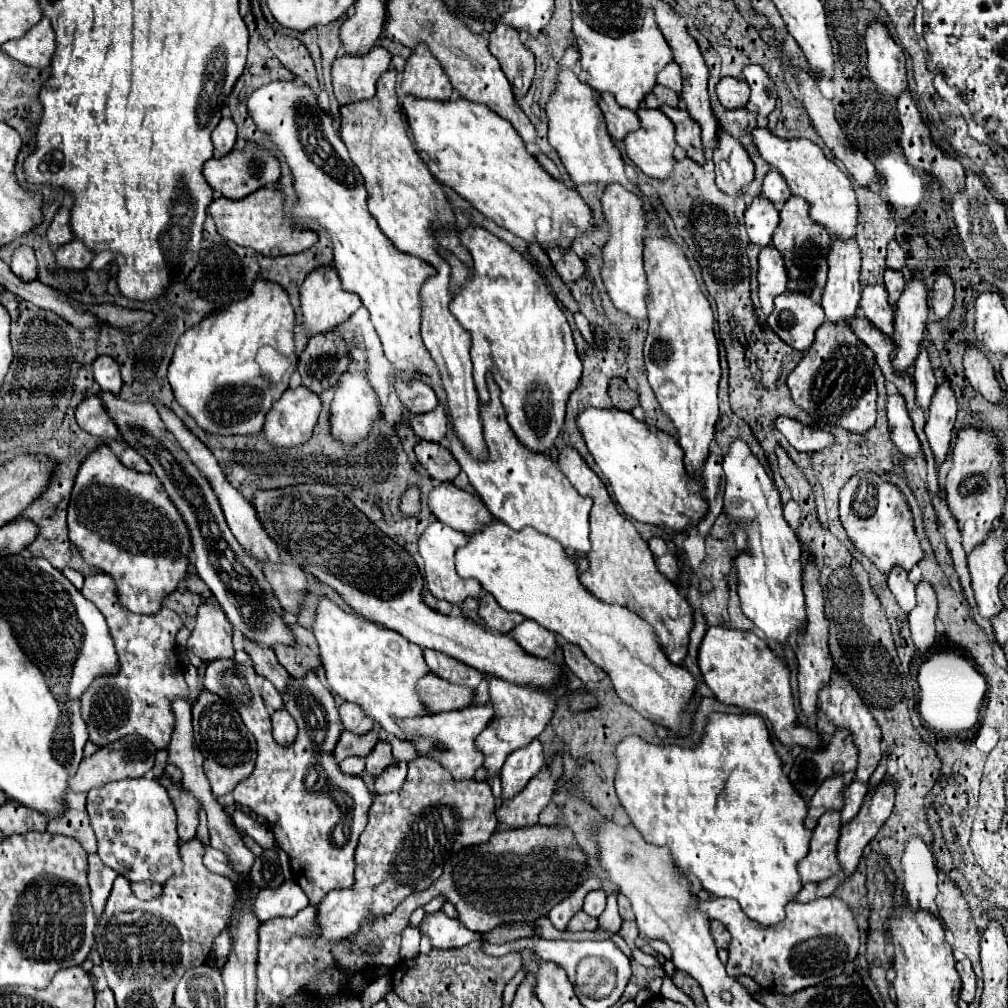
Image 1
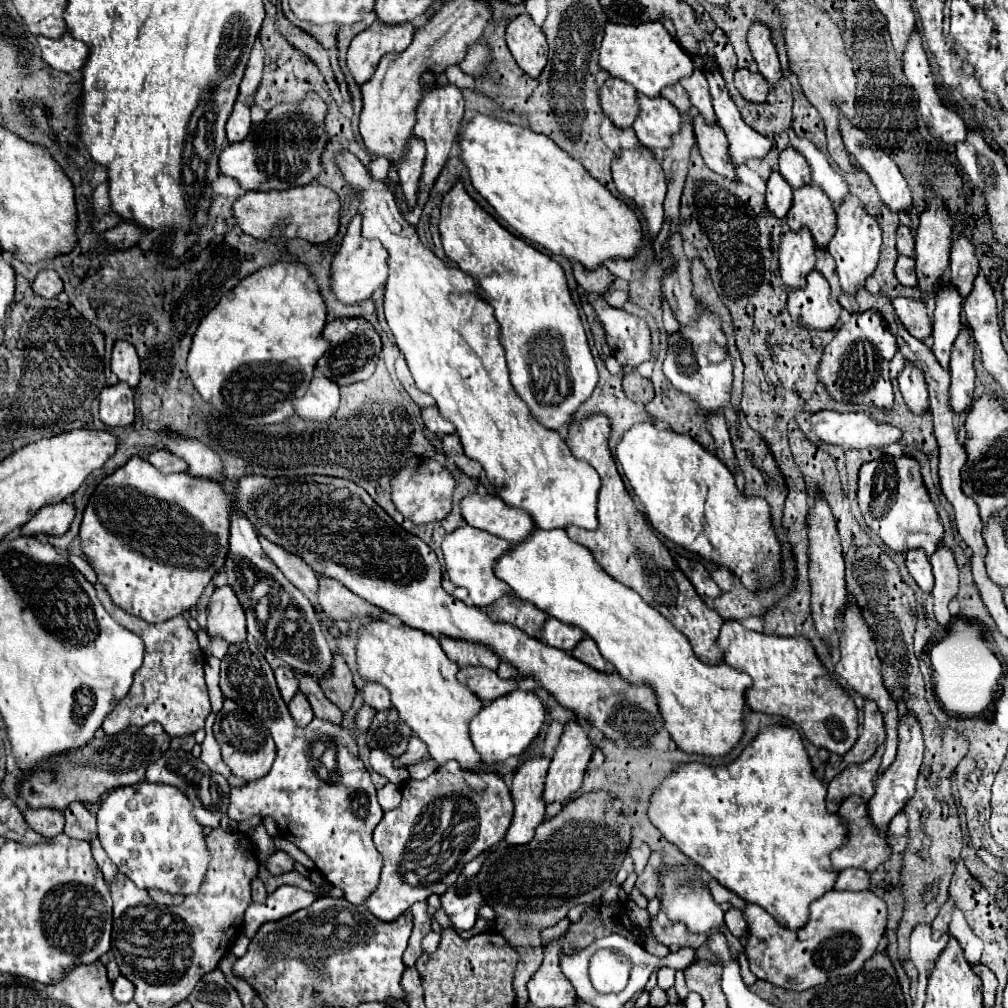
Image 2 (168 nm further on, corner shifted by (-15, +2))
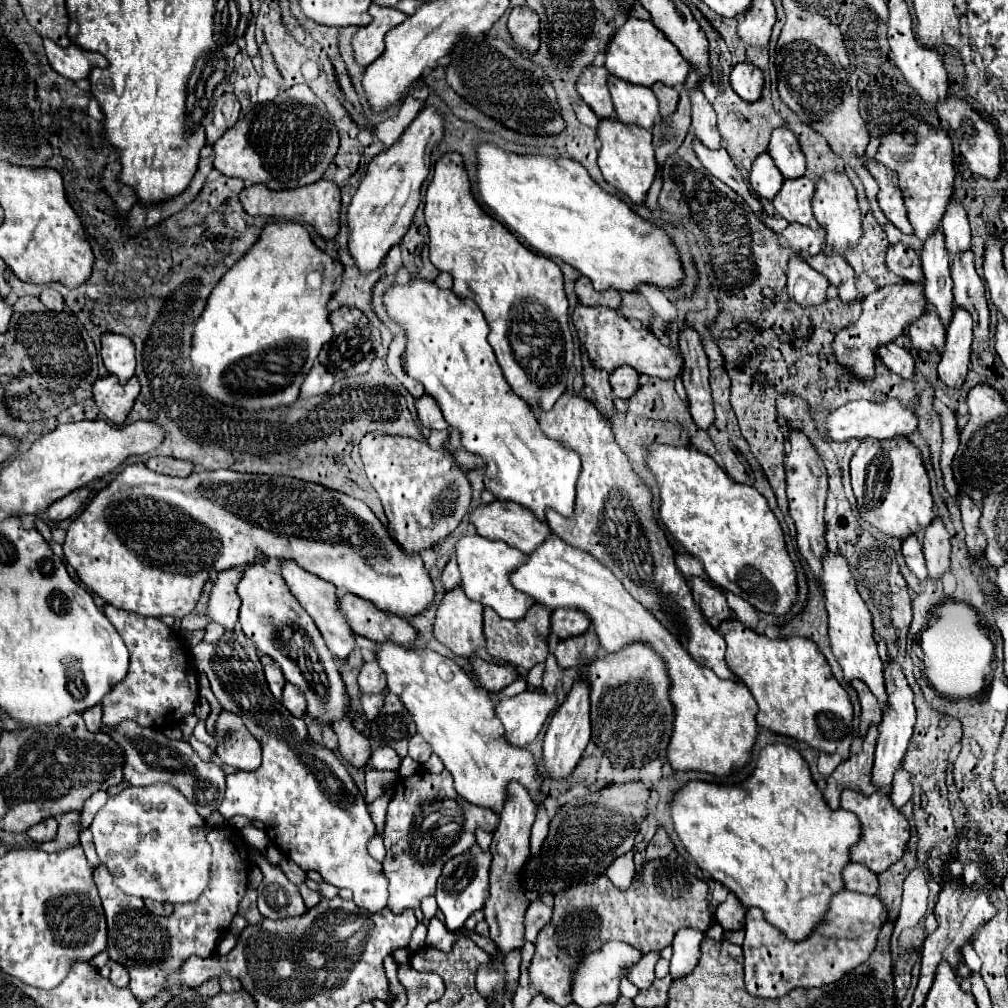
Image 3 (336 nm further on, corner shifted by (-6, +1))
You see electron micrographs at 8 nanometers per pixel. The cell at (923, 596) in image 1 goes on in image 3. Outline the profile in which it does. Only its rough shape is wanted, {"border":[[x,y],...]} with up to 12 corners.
{"border":[[941,517],[923,537],[931,579],[949,571],[951,543]]}

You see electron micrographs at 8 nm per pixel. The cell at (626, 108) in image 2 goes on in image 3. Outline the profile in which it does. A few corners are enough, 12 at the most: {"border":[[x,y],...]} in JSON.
{"border":[[589,65],[577,93],[597,113],[613,117],[607,69]]}

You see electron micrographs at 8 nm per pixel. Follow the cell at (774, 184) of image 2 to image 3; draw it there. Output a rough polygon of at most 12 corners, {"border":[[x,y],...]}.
{"border":[[767,151],[753,161],[751,189],[773,199],[783,185]]}

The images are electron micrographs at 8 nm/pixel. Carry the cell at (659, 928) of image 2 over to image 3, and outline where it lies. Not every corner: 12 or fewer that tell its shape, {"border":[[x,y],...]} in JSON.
{"border":[[679,853],[555,895],[529,981],[573,1003],[571,969],[603,941],[645,955],[711,925]]}

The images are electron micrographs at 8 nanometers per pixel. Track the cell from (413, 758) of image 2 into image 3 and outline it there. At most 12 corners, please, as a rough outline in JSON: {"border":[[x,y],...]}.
{"border":[[423,737],[409,739],[409,755],[417,763],[425,763],[431,757],[431,747]]}

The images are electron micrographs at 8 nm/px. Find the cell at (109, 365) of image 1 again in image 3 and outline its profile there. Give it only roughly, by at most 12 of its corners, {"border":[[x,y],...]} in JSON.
{"border":[[103,333],[107,371],[127,383],[135,375],[135,345],[119,333]]}

